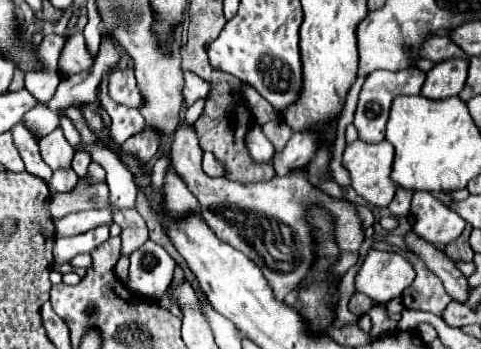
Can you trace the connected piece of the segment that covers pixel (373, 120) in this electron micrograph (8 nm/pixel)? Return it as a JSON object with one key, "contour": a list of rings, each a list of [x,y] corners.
{"contour":[[[408,68],[408,70],[398,70],[398,72],[390,72],[390,70],[372,72],[366,78],[366,82],[362,84],[358,108],[356,108],[356,114],[354,114],[354,126],[358,128],[360,140],[368,142],[368,144],[382,142],[384,134],[386,134],[386,120],[388,120],[392,100],[400,94],[420,94],[424,80],[426,80],[426,72],[422,72],[418,68]]]}

